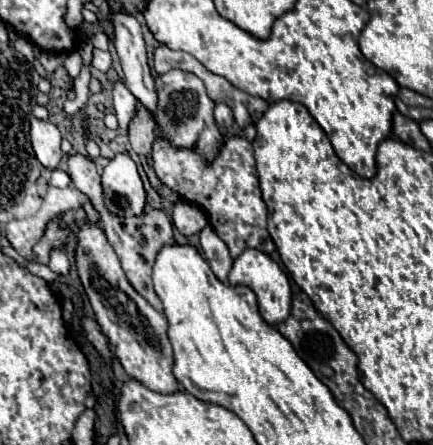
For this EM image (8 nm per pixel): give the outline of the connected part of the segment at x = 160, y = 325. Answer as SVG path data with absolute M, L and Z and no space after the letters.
M84 222L76 232L76 268L82 280L82 286L88 294L94 318L108 338L110 348L114 350L116 358L124 366L126 374L144 382L150 390L168 394L178 390L178 382L172 374L172 348L168 346L166 328L168 322L162 312L154 310L128 282L122 264L110 246L104 230L94 222Z

